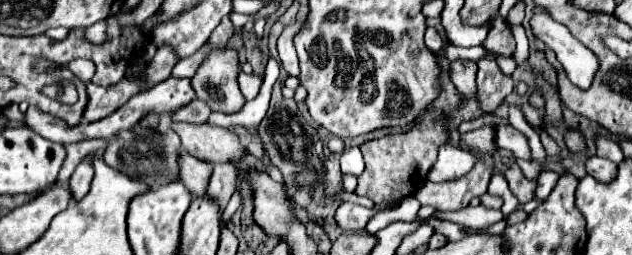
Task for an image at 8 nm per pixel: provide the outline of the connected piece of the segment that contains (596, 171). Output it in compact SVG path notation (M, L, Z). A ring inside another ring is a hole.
M591 155L591 157L587 157L587 161L585 161L585 169L587 169L587 173L591 175L591 177L595 177L597 181L601 181L601 183L609 183L615 175L611 175L609 171L605 171L605 165L607 167L611 167L611 165L615 165L613 161L609 161L609 159L601 159L601 157L595 157L595 155Z

